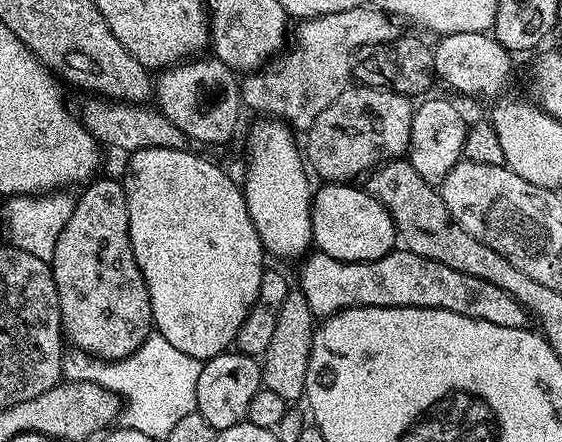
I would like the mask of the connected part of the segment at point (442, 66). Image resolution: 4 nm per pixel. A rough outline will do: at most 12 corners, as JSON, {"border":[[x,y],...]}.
{"border":[[494,34],[434,44],[435,74],[463,95],[499,95],[509,52]]}

